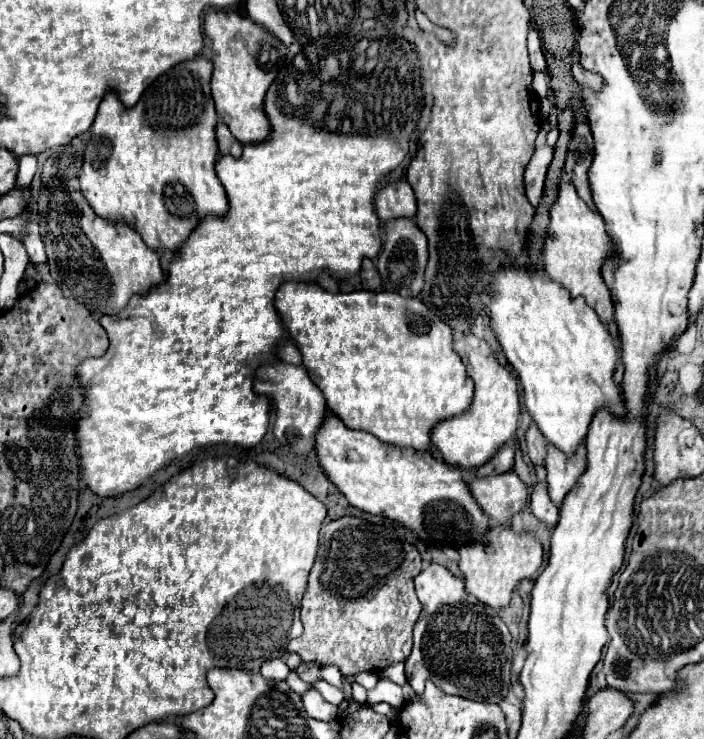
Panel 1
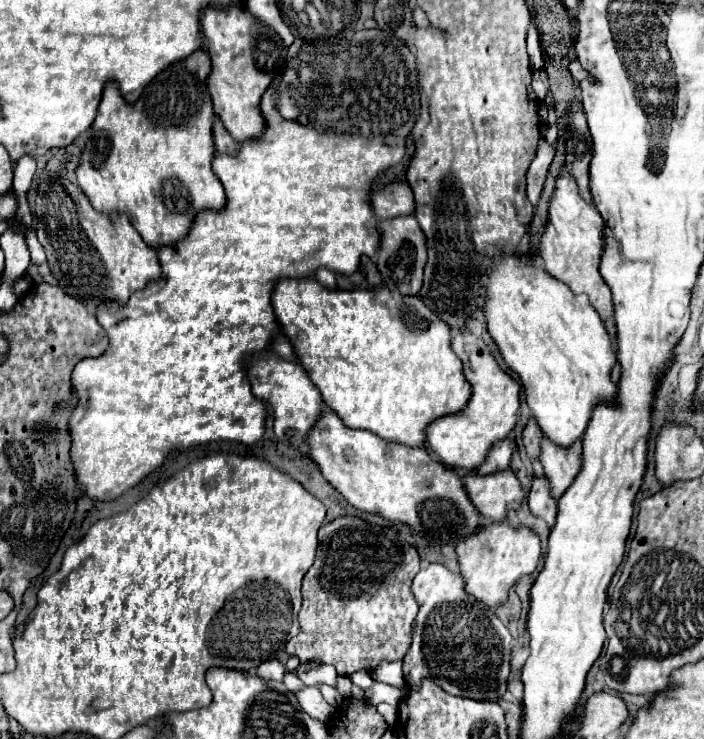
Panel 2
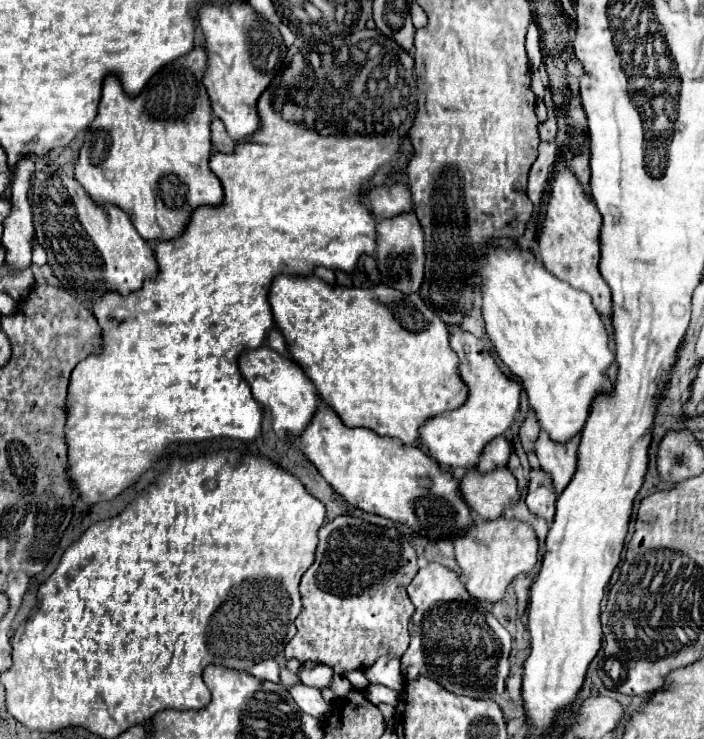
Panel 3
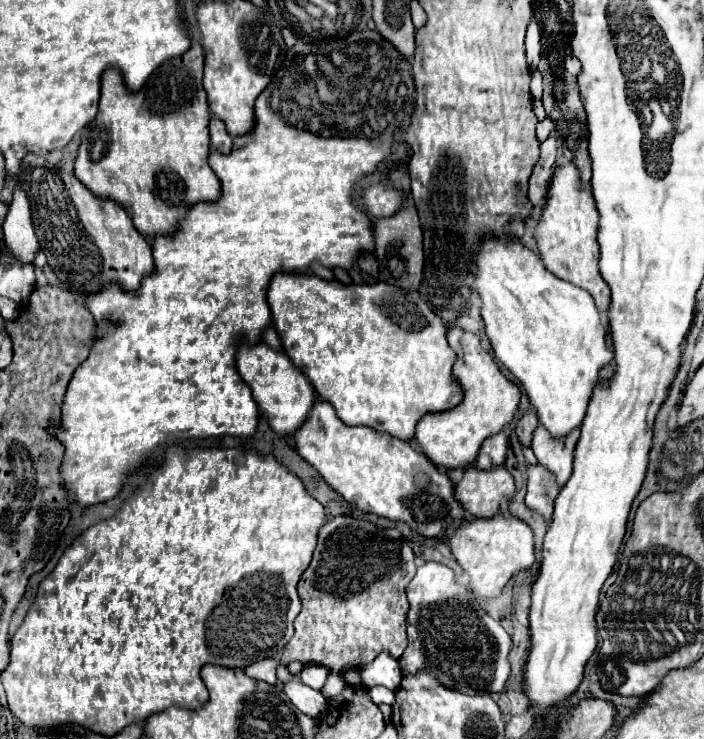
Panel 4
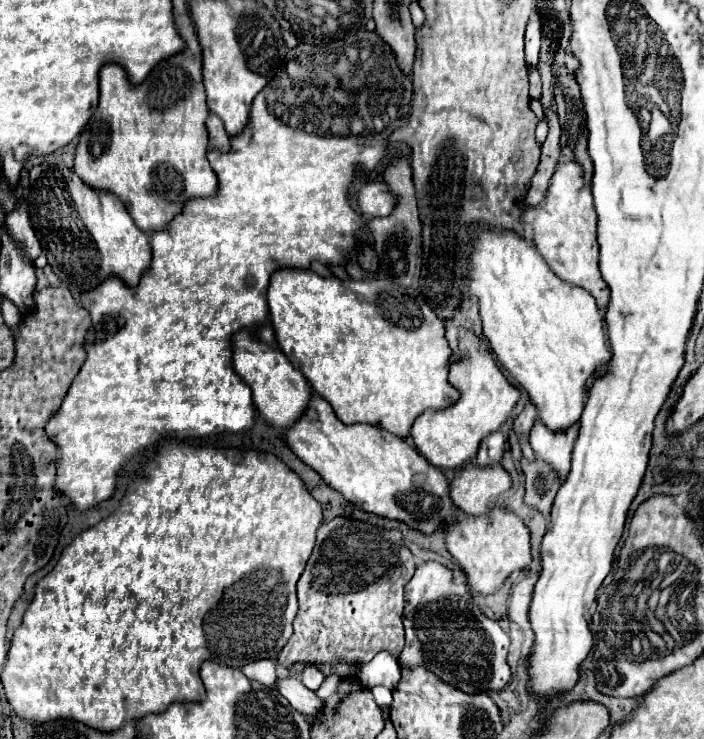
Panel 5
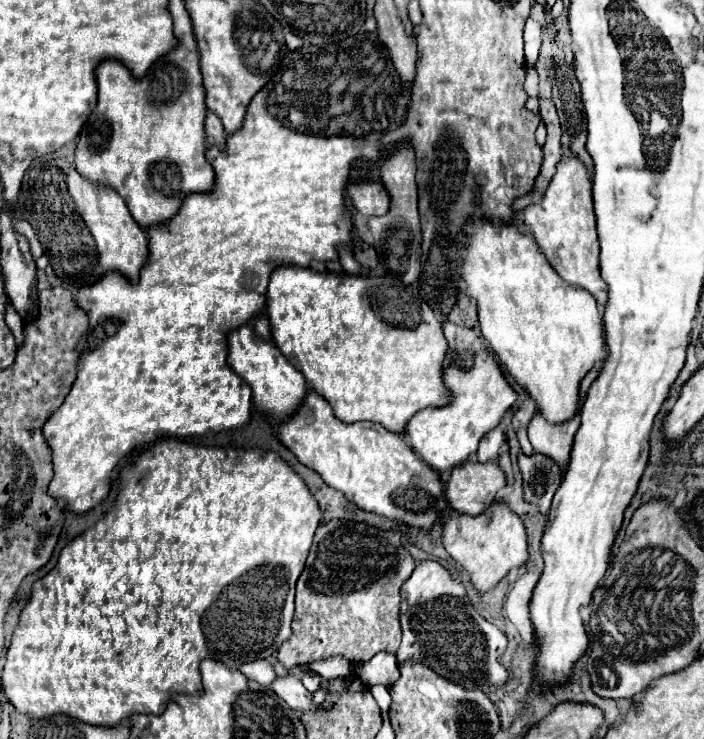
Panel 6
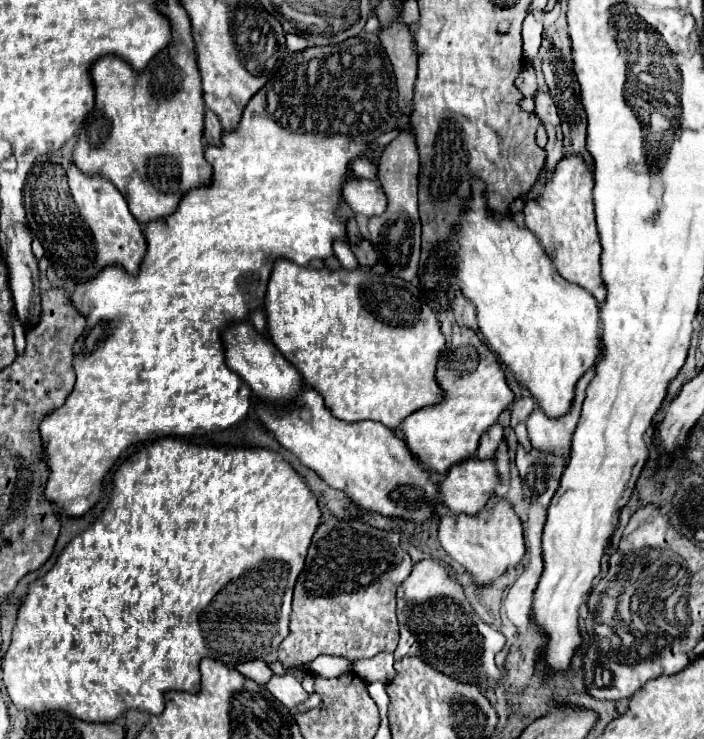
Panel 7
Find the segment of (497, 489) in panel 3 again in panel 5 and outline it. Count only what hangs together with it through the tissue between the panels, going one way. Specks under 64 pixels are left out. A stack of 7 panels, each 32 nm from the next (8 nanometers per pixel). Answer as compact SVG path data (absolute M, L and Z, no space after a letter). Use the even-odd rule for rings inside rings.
M470 462L450 484L450 496L462 512L470 516L484 516L496 508L500 494L508 492L510 488L512 478L500 464L482 468Z

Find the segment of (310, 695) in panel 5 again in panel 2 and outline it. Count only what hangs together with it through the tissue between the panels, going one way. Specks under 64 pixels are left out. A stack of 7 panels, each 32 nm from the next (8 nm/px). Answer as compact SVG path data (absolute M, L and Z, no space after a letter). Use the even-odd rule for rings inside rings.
M310 686L310 688L304 688L300 692L296 692L296 698L300 702L300 706L304 708L304 712L316 720L322 720L322 722L328 722L334 714L336 714L336 708L330 706L320 690L316 686Z

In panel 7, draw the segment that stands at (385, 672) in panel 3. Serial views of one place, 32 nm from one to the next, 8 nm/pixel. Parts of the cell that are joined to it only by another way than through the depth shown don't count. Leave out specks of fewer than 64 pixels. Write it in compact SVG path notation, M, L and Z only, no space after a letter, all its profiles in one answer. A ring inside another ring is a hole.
M378 654L376 658L354 662L352 670L364 682L382 682L382 684L386 684L388 680L392 680L392 676L396 676L392 654Z

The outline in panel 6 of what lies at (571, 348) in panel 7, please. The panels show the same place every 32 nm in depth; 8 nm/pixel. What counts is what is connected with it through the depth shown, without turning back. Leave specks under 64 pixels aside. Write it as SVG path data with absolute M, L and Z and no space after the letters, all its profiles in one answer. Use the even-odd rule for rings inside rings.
M480 218L472 220L464 232L468 234L468 254L464 258L462 280L466 294L478 302L482 336L488 340L510 376L530 394L538 412L548 418L550 424L564 424L572 420L572 416L580 414L582 406L580 380L584 380L586 372L590 372L594 364L602 364L608 356L602 316L596 300L584 288L560 280L544 254L538 250L534 238L520 232L516 226L494 226Z

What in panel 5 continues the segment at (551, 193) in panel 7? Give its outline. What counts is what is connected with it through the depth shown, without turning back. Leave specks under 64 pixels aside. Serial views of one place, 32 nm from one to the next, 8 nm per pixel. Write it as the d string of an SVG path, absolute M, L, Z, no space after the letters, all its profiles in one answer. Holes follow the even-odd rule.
M572 160L568 164L558 164L550 180L546 200L538 208L530 208L524 220L534 228L534 242L548 268L566 282L588 290L600 310L606 310L610 300L610 288L598 270L598 242L596 242L596 210L592 202L592 190L582 180L582 168Z

